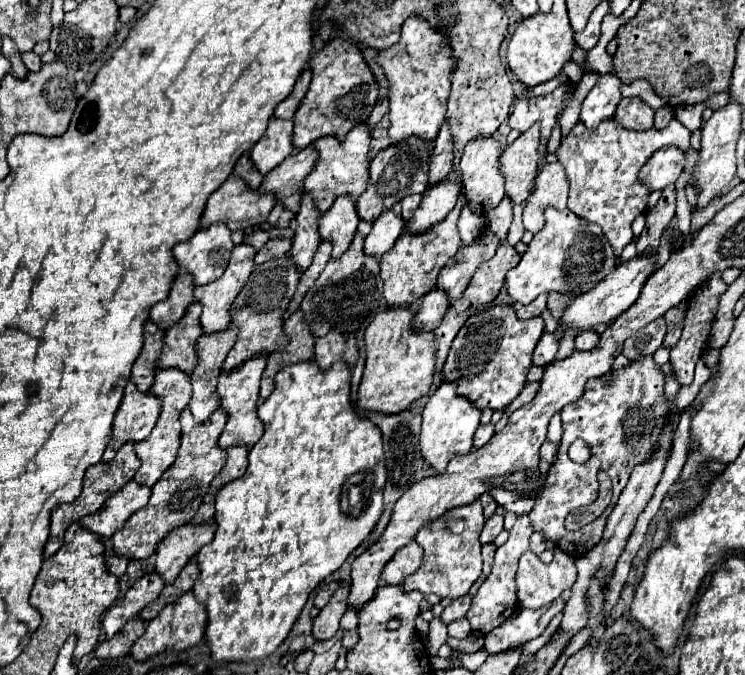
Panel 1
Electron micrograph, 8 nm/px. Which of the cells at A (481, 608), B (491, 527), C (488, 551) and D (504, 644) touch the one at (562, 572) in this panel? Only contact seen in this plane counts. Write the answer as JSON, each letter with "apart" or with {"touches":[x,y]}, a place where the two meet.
{"A":{"touches":[515,577]},"B":"apart","C":"apart","D":{"touches":[540,607]}}

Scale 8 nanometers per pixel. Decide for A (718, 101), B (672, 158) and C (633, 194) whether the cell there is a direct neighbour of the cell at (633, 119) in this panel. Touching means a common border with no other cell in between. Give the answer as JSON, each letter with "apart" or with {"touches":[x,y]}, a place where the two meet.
{"A":"apart","B":"apart","C":{"touches":[629,128]}}

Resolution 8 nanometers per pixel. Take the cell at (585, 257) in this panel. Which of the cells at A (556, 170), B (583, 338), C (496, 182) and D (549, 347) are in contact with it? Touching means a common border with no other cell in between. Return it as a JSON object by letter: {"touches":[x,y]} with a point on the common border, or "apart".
{"A":{"touches":[544,215]},"B":"apart","C":"apart","D":"apart"}

